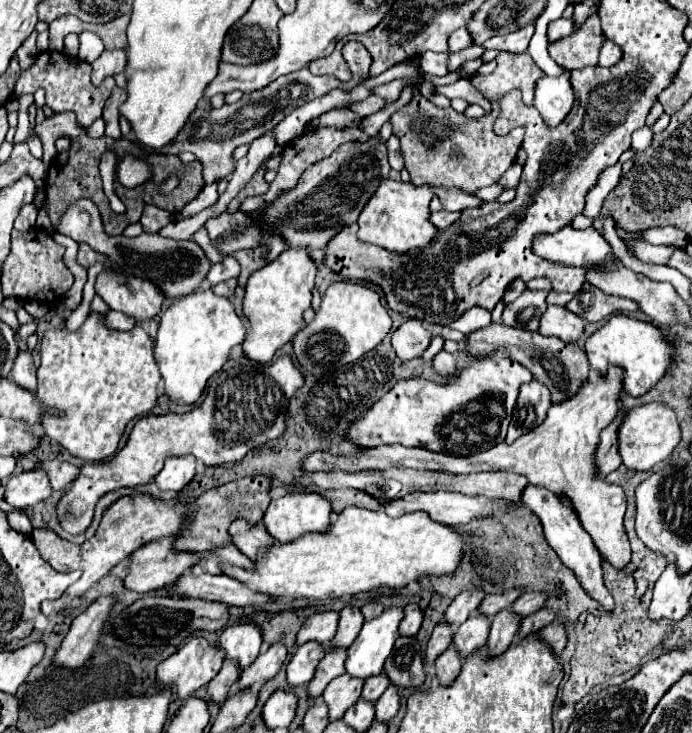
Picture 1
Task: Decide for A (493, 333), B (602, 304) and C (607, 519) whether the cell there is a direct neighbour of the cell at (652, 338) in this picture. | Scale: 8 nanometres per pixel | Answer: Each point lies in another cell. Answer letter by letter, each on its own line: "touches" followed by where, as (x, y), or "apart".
A: touches (587, 359)
B: touches (616, 314)
C: touches (607, 371)

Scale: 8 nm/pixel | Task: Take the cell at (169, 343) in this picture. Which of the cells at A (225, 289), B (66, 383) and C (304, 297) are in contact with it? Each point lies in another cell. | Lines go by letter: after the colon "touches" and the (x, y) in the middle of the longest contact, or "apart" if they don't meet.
A: touches (219, 295)
B: touches (155, 359)
C: touches (245, 332)

